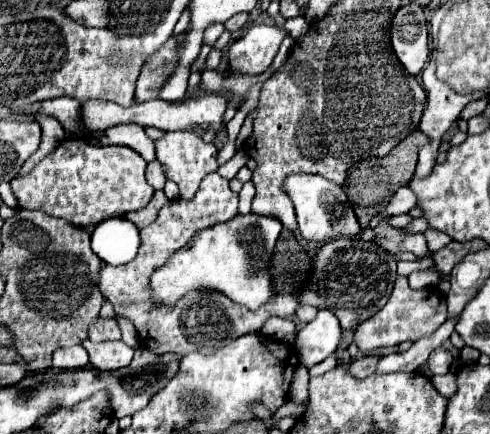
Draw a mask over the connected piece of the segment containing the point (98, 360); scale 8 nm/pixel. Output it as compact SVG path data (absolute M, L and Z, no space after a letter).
M90 339L82 341L82 347L90 355L90 363L94 369L106 371L106 369L120 369L132 361L134 349L128 347L122 341L104 341L104 343L94 343Z

